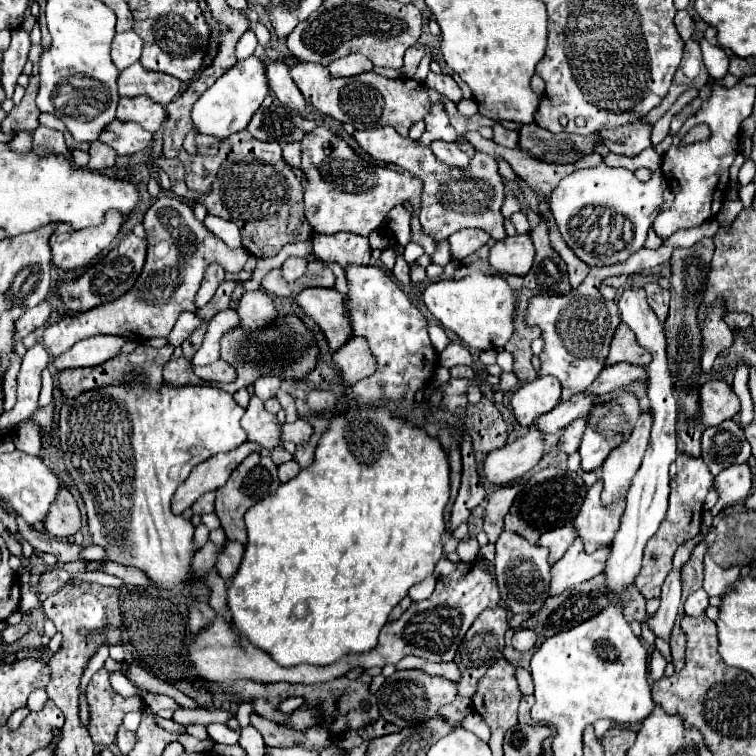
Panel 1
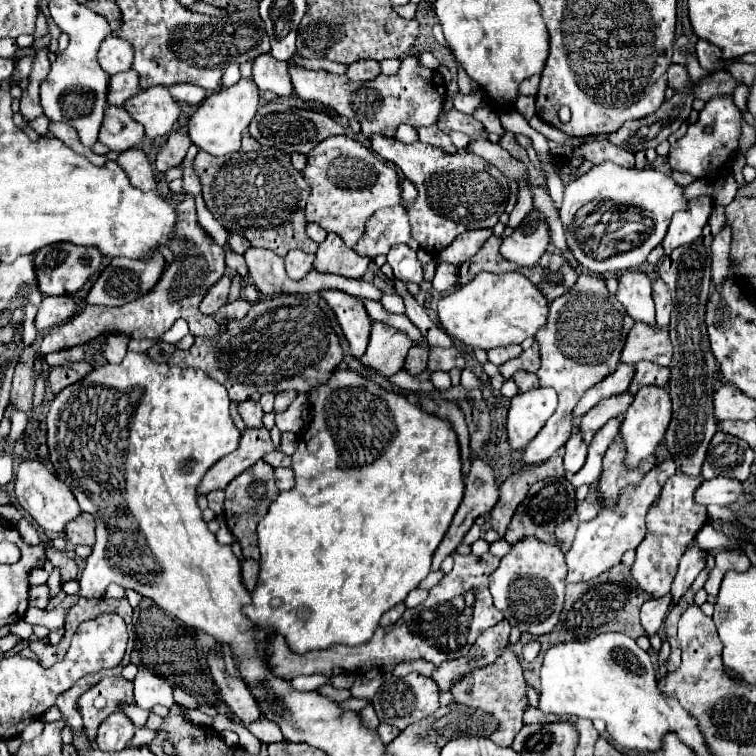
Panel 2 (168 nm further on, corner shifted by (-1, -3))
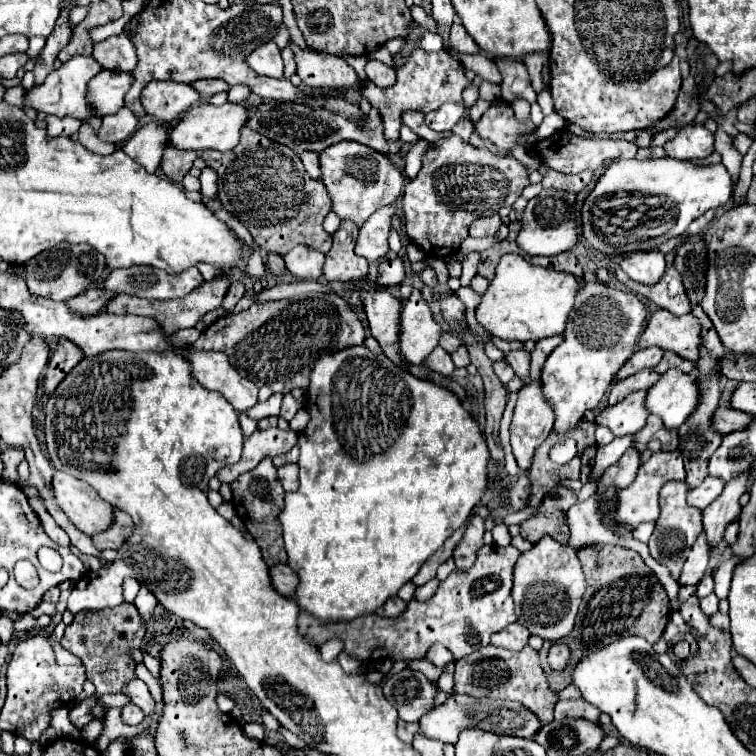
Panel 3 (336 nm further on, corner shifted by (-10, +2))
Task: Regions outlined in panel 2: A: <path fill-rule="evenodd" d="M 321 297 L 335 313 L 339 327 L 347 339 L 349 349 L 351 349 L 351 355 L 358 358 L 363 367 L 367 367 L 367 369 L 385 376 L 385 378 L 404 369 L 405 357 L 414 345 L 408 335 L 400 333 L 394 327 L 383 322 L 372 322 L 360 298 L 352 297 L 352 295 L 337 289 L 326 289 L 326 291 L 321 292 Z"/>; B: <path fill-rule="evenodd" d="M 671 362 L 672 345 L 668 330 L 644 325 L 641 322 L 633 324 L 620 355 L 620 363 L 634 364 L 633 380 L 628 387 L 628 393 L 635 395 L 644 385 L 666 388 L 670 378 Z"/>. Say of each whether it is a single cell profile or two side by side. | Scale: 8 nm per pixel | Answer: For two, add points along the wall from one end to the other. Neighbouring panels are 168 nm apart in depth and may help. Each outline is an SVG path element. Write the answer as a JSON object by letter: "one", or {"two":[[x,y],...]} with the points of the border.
{"A":{"two":[[372,322],[365,350],[359,358]]},"B":{"two":[[634,364],[637,361],[648,360],[669,367]]}}

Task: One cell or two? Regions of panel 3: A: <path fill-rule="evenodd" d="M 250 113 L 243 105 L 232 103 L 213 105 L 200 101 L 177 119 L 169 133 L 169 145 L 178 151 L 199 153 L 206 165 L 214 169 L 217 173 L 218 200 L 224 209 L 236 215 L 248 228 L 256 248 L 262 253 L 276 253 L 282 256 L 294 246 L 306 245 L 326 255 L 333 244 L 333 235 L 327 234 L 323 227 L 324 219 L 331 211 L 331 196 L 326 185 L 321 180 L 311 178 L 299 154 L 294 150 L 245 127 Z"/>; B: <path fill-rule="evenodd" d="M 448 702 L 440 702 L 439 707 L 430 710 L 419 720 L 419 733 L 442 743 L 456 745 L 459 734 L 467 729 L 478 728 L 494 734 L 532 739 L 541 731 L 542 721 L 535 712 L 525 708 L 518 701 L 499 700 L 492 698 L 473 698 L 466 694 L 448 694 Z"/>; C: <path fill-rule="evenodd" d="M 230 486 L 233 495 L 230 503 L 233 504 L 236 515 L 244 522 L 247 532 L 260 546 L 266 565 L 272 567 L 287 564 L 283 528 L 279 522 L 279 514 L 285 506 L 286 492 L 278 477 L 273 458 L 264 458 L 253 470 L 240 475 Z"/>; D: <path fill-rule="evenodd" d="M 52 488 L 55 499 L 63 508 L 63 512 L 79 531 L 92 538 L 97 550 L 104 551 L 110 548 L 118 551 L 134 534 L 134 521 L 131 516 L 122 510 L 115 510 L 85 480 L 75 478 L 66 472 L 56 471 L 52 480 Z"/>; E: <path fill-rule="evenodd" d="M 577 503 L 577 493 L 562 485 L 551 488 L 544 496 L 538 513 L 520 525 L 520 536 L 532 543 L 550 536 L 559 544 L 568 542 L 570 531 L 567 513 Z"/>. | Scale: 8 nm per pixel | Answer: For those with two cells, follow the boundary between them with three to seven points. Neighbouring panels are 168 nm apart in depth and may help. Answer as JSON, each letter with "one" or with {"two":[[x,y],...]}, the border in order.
{"A":{"two":[[244,127],[240,130],[237,144],[231,149],[206,149],[200,154]]},"B":"one","C":"one","D":{"two":[[116,510],[114,523],[107,530],[99,531],[90,536]]},"E":"one"}

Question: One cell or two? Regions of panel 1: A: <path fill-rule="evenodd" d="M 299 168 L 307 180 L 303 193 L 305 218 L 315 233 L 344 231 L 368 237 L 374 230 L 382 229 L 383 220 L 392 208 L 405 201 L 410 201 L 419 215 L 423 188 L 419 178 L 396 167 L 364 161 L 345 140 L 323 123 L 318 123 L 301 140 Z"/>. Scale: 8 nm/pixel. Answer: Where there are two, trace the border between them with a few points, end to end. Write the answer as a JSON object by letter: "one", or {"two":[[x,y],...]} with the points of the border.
{"A":"one"}

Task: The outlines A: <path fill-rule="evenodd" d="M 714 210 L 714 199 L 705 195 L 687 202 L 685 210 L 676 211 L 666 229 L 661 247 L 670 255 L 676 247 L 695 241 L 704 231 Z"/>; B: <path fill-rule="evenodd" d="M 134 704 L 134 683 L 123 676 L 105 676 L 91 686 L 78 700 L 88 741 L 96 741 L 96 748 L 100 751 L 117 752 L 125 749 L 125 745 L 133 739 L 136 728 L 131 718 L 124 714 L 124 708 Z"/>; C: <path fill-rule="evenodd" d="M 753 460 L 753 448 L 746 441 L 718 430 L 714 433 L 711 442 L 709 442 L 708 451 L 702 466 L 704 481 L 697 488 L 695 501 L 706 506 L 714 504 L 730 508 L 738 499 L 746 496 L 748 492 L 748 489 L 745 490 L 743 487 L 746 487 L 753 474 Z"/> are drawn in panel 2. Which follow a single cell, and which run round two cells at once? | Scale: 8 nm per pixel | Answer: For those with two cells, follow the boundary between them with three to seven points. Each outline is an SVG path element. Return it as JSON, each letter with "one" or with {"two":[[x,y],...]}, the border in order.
{"A":"one","B":{"two":[[123,712],[113,712],[97,728],[96,740]]},"C":{"two":[[704,480],[723,475],[735,477],[745,484]]}}

